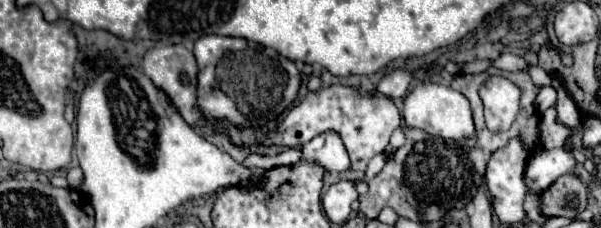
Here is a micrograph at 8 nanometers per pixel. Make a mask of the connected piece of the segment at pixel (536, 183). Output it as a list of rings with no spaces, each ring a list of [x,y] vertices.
[[[537,149],[531,153],[525,167],[525,183],[529,191],[541,191],[551,187],[561,175],[575,173],[577,161],[571,151],[565,149]]]

